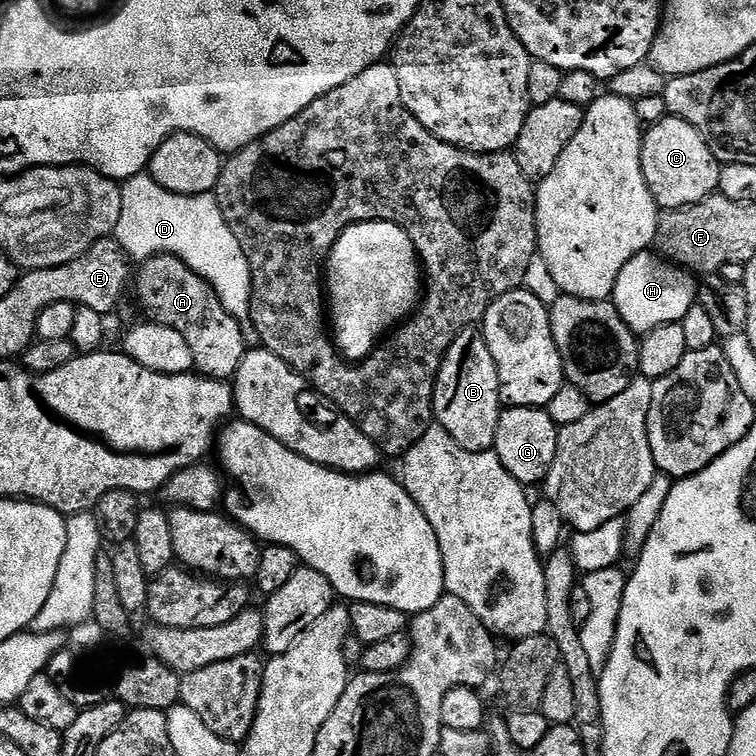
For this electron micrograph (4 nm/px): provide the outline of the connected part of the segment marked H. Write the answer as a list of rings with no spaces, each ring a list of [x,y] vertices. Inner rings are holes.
[[[655,251],[640,252],[626,266],[622,266],[622,274],[618,274],[618,282],[614,286],[610,300],[616,305],[618,314],[637,334],[647,334],[655,328],[667,324],[679,324],[692,305],[697,303],[697,277],[683,269],[679,264],[665,260]]]

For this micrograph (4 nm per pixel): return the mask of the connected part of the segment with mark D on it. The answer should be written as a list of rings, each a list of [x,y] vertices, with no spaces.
[[[146,172],[125,181],[123,194],[123,214],[114,238],[132,259],[143,262],[150,257],[170,255],[185,260],[198,275],[212,285],[230,315],[237,318],[244,318],[247,312],[249,315],[254,304],[254,268],[253,265],[252,268],[248,265],[248,260],[244,257],[245,245],[241,237],[232,233],[233,225],[225,209],[219,203],[216,205],[211,195],[174,194],[160,186]]]

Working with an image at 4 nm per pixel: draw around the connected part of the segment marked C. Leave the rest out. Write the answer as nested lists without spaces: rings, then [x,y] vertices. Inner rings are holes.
[[[668,116],[662,122],[651,125],[644,134],[644,146],[640,153],[644,159],[644,177],[648,179],[648,188],[652,191],[657,205],[661,209],[688,208],[713,195],[720,187],[721,161],[704,133],[698,131],[690,122],[677,116]]]

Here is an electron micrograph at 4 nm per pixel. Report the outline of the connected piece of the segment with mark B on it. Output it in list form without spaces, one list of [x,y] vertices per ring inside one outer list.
[[[476,334],[473,340],[467,340],[456,340],[448,350],[440,380],[436,383],[434,420],[466,450],[486,452],[495,445],[498,434],[502,411],[500,375],[483,335]]]

